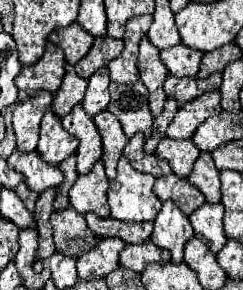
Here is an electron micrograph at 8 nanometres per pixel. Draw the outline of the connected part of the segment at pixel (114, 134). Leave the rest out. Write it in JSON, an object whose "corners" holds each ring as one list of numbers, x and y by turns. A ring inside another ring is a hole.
{"corners":[[107,110,99,112,95,118,93,118,101,138,103,138,103,162,105,162,105,174,109,180,113,180,115,176,115,166,123,154,123,146,127,144,127,136,121,128,121,122,109,114]]}

